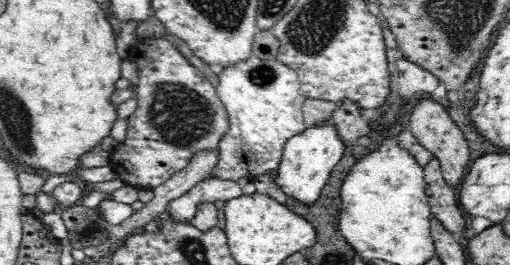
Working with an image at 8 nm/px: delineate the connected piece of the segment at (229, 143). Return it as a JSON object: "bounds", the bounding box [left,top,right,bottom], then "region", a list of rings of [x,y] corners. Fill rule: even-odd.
{"bounds":[209,55,306,182],"region":[[[251,55],[223,69],[218,77],[216,92],[227,110],[230,126],[218,143],[219,161],[209,176],[237,182],[241,177],[254,179],[276,169],[286,141],[306,128],[302,114],[305,97],[297,73],[278,58]]]}

